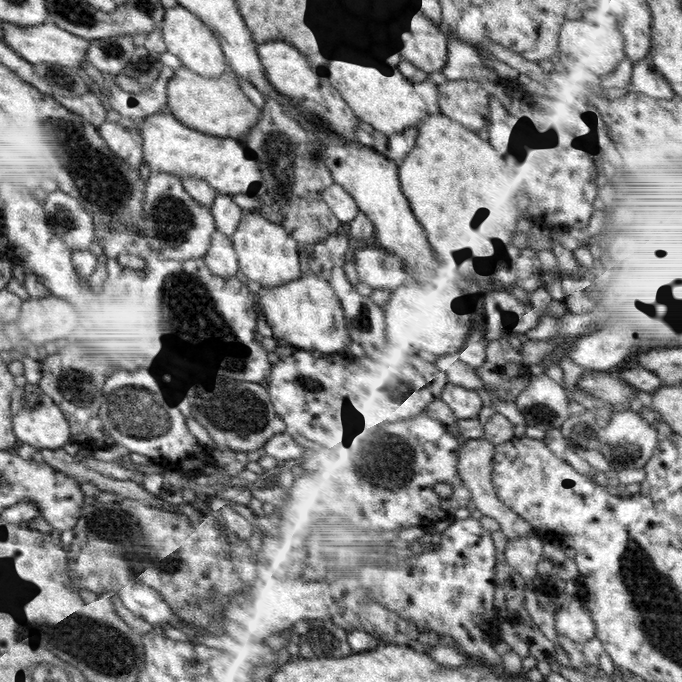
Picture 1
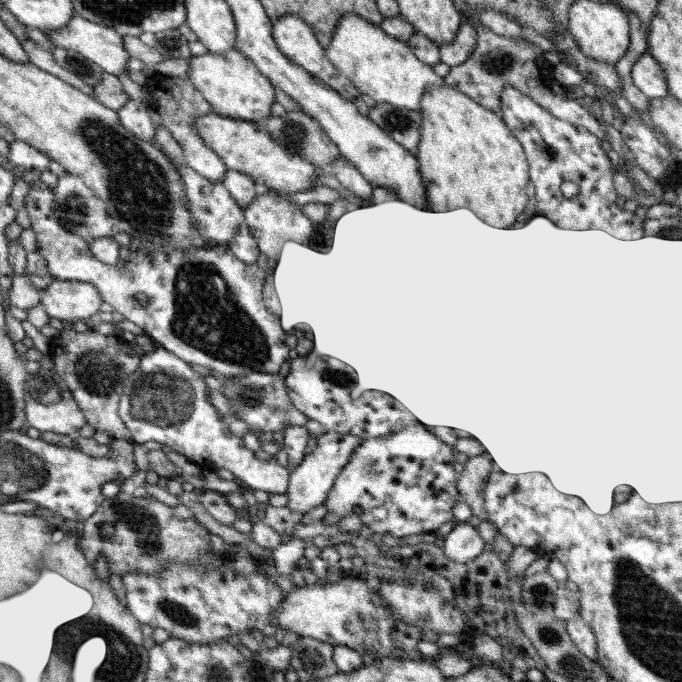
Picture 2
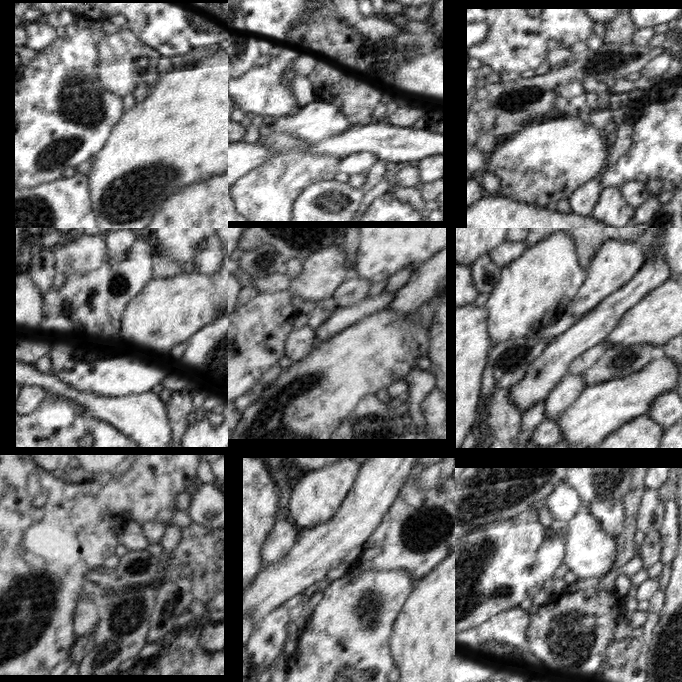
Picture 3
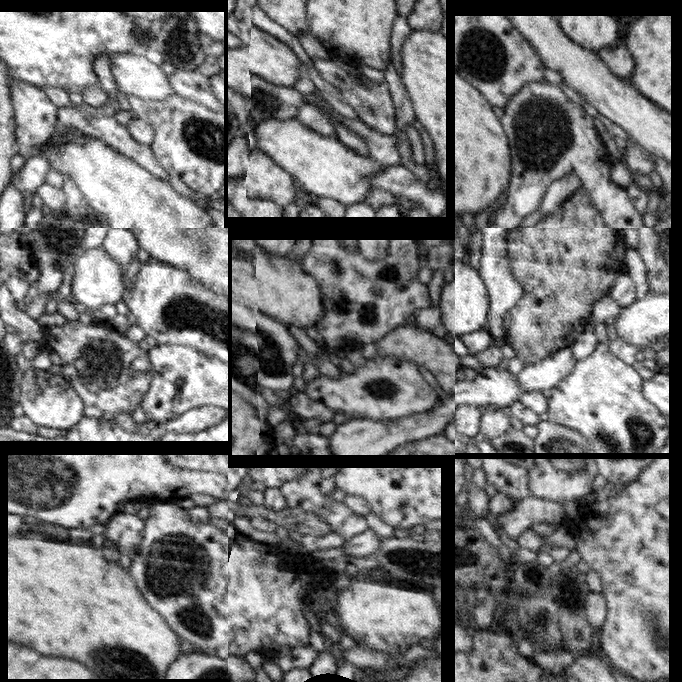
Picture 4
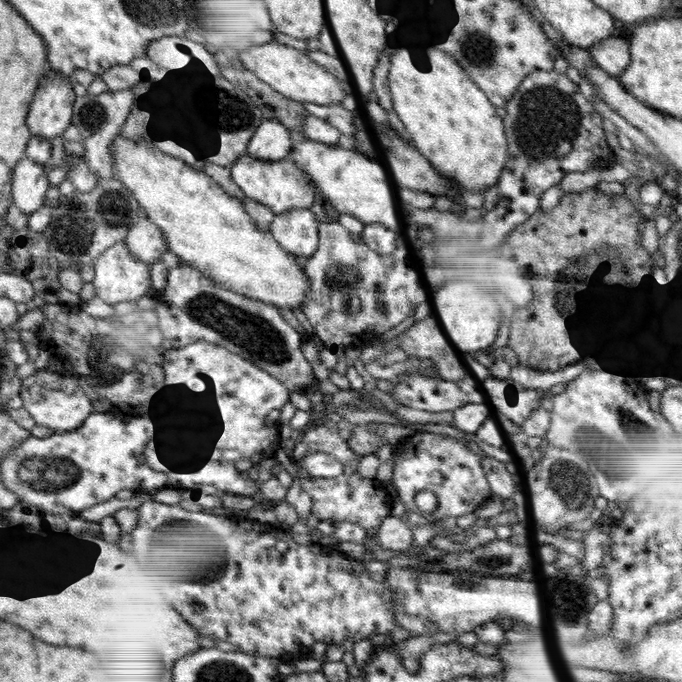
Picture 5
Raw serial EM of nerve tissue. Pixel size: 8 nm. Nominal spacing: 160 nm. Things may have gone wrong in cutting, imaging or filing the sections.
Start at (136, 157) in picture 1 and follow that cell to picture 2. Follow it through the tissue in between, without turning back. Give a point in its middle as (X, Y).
(135, 116)

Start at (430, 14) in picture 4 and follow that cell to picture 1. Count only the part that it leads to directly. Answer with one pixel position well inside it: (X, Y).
(463, 64)

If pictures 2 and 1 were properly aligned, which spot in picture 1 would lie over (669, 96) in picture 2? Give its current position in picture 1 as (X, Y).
(664, 96)

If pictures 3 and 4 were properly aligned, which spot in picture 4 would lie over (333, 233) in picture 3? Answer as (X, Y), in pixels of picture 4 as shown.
(103, 35)

